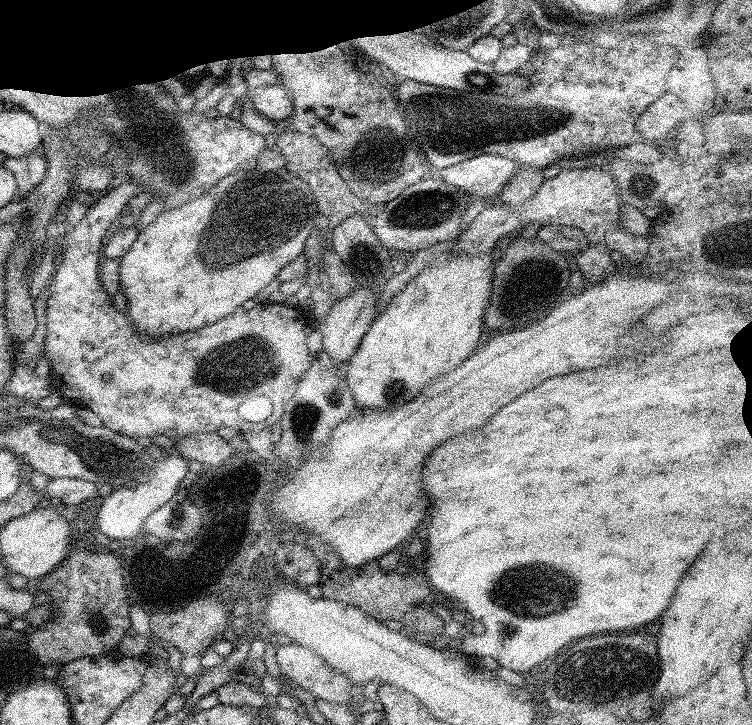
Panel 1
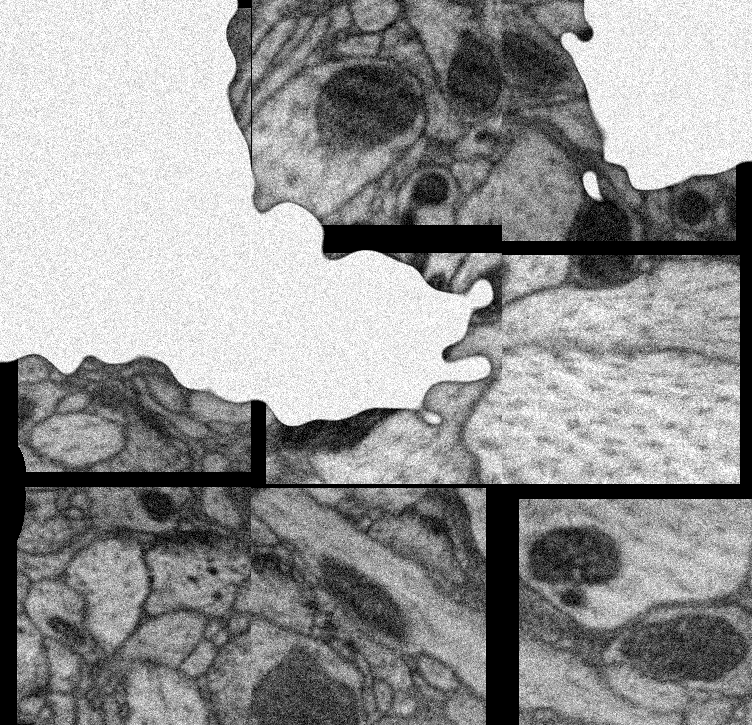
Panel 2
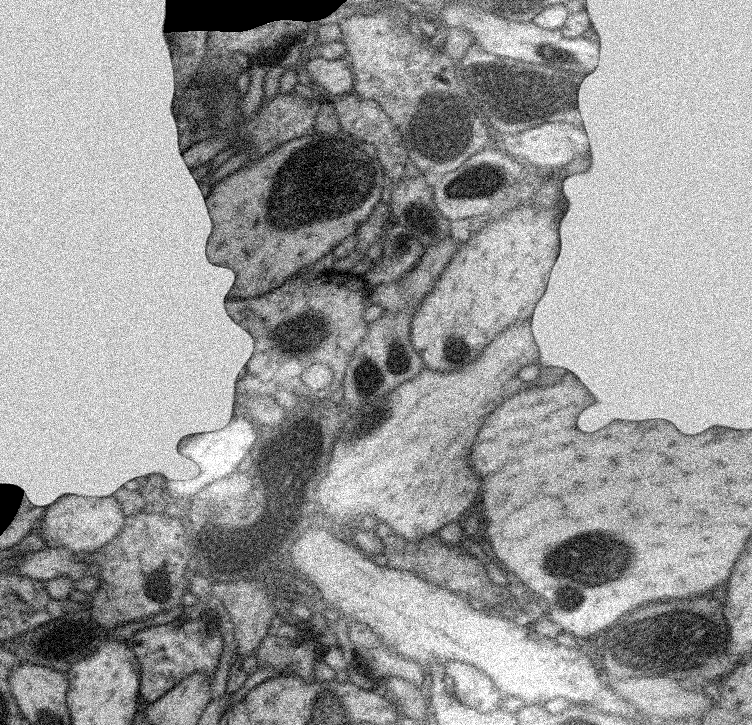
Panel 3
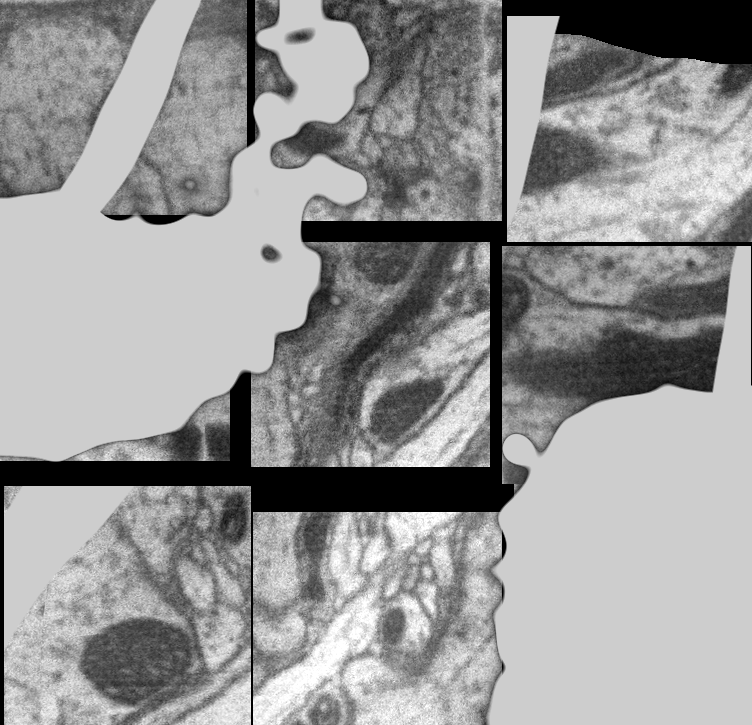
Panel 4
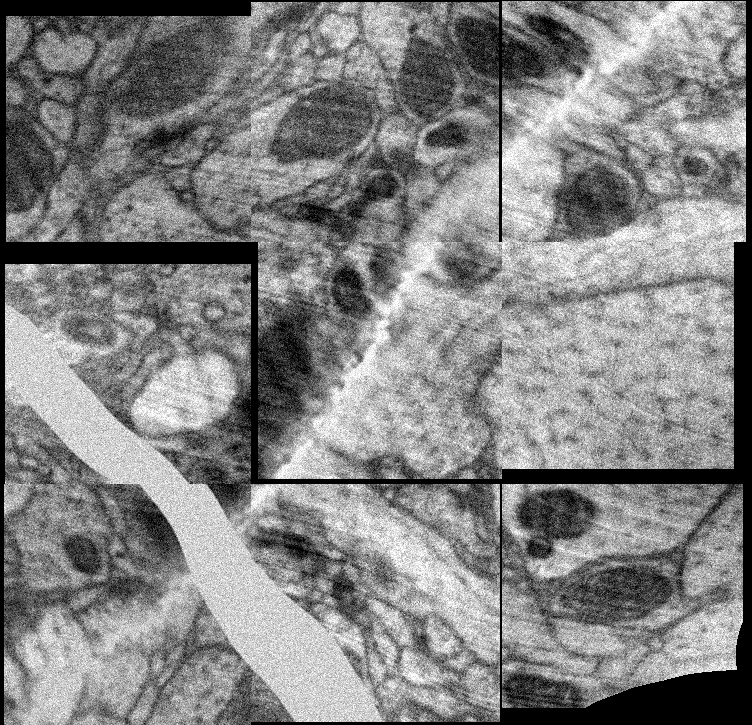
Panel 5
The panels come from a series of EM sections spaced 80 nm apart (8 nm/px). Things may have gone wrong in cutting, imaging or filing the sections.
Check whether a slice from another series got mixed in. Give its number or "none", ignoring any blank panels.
4

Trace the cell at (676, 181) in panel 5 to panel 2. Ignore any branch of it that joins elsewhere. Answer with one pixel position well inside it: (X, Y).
(657, 205)

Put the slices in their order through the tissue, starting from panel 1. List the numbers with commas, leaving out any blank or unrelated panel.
1, 3, 5, 2

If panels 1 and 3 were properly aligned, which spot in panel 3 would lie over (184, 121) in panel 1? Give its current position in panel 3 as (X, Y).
(246, 89)

